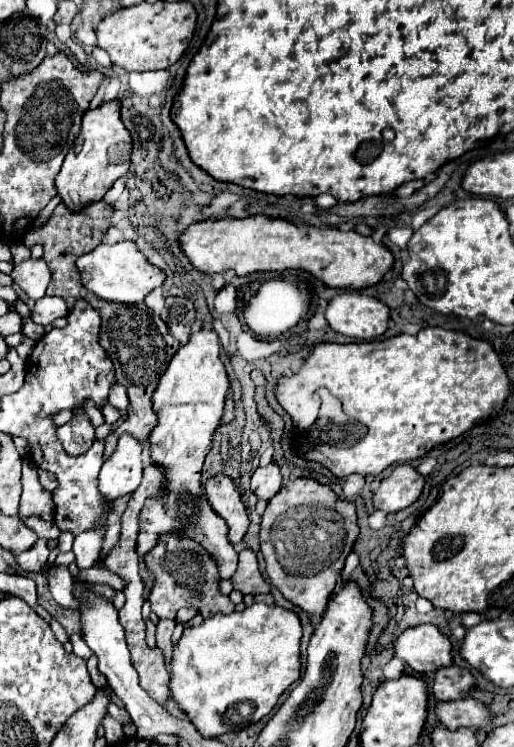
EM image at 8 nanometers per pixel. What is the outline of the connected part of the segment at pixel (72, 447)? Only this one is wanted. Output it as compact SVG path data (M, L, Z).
M82 407L72 409L72 413L74 413L74 417L66 425L56 427L56 435L62 441L64 451L68 455L82 455L94 443L94 427Z

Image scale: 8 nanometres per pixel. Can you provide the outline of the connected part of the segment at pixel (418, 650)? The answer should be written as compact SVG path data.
M416 625L402 631L394 641L394 655L416 673L434 673L442 665L452 665L452 645L436 625Z

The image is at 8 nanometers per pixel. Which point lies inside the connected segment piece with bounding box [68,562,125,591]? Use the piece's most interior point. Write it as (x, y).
(96, 574)

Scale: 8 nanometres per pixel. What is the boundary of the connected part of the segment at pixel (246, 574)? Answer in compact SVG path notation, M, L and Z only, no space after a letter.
M244 549L240 551L240 561L238 561L238 569L232 575L232 585L236 591L240 593L250 593L250 595L258 595L258 593L270 593L270 583L266 583L266 579L262 577L260 569L258 569L258 561L256 561L256 553L252 549Z

